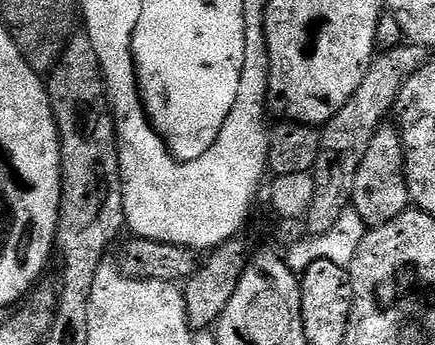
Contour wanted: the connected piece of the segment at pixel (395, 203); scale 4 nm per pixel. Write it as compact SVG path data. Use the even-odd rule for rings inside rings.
M388 126L380 127L361 160L357 174L352 177L354 189L351 191L351 206L358 217L368 227L379 227L401 213L408 211L410 196L406 175L403 170L403 143L400 133Z

